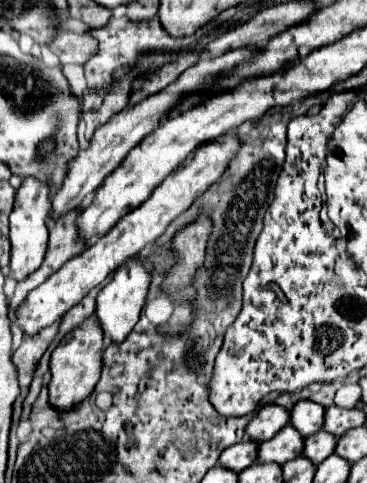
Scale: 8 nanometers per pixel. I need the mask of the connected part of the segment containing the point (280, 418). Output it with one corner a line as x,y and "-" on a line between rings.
265,404
247,426
247,436
263,442
273,438
283,426
289,424
289,412
279,404

